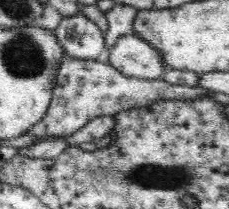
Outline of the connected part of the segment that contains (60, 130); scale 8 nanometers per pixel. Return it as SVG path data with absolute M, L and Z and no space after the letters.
M67 56L58 65L52 102L46 111L46 115L28 132L38 141L63 138L78 131L94 118L113 116L115 113L128 109L145 107L147 104L160 99L196 100L209 98L207 91L202 86L170 84L159 79L138 79L120 73L112 64Z

